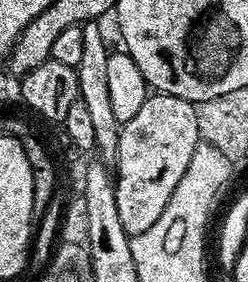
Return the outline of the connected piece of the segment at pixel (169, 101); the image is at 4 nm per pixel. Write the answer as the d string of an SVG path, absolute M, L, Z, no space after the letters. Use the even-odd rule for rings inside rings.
M153 92L146 103L142 103L138 115L121 124L114 180L118 219L122 219L126 232L135 235L158 223L158 215L166 211L166 203L170 203L178 179L186 175L190 159L201 141L196 105L165 93Z

